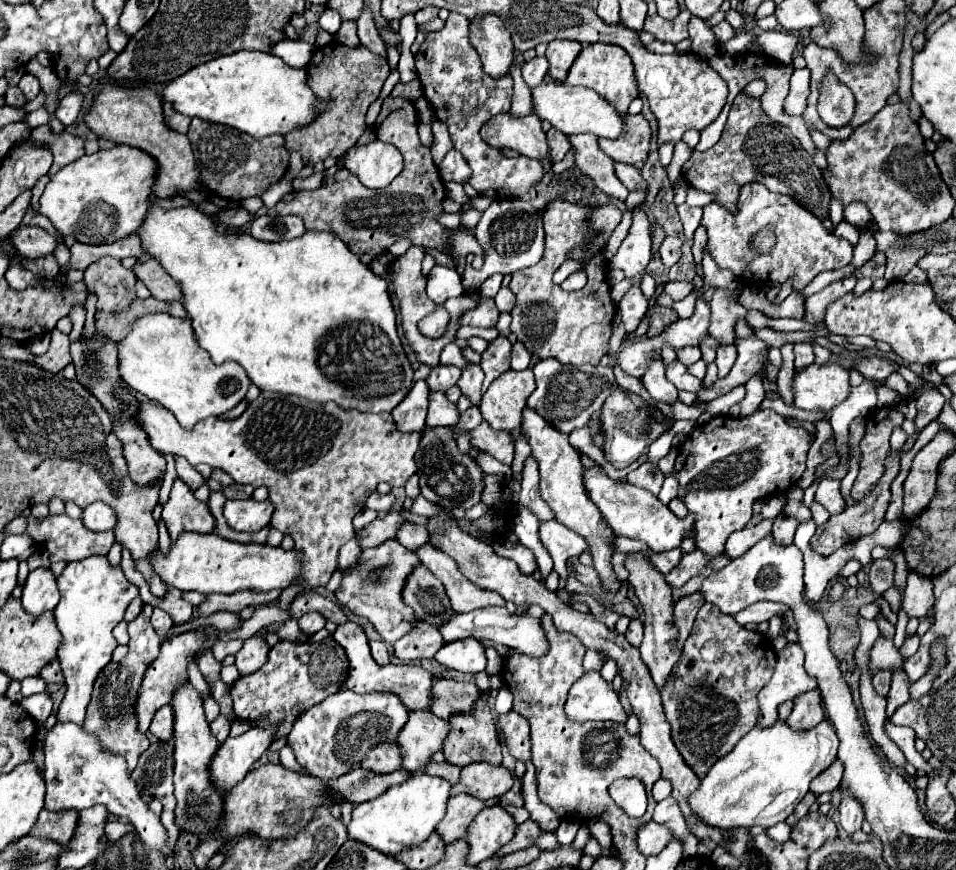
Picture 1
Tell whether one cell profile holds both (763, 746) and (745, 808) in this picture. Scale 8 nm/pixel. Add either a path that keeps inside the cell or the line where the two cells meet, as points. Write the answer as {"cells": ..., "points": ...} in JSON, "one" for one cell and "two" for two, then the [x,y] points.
{"cells":"one","points":[[774,780]]}

